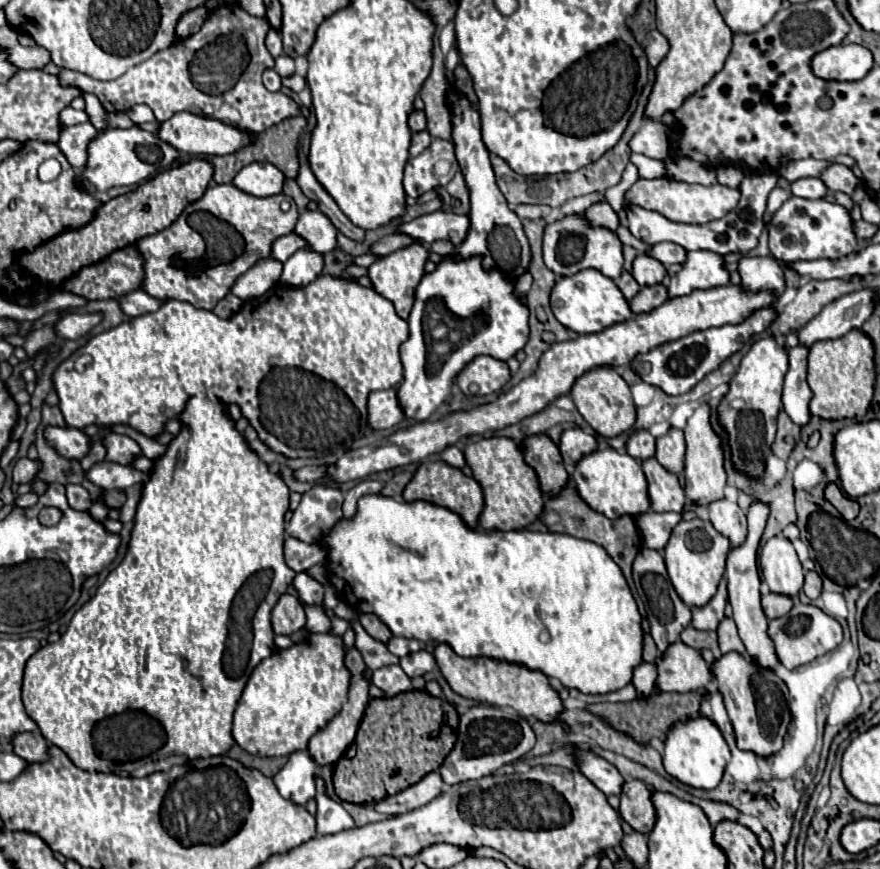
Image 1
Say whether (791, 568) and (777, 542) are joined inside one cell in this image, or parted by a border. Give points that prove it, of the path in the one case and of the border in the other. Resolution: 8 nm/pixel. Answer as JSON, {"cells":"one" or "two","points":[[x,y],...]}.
{"cells":"one","points":[[785,555]]}

